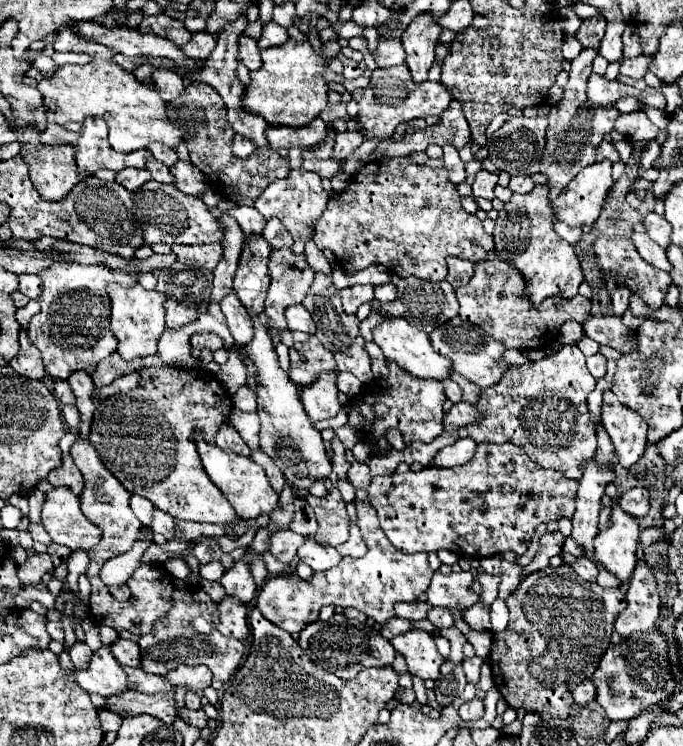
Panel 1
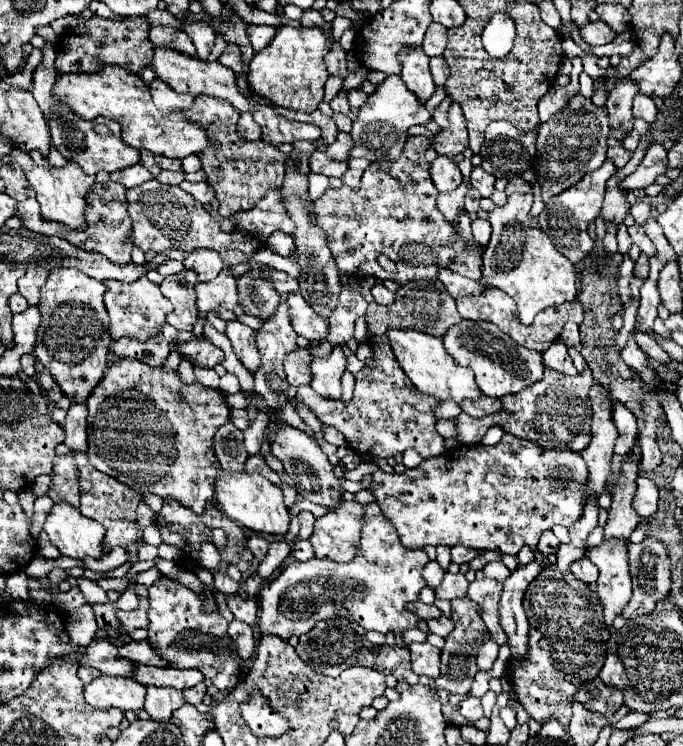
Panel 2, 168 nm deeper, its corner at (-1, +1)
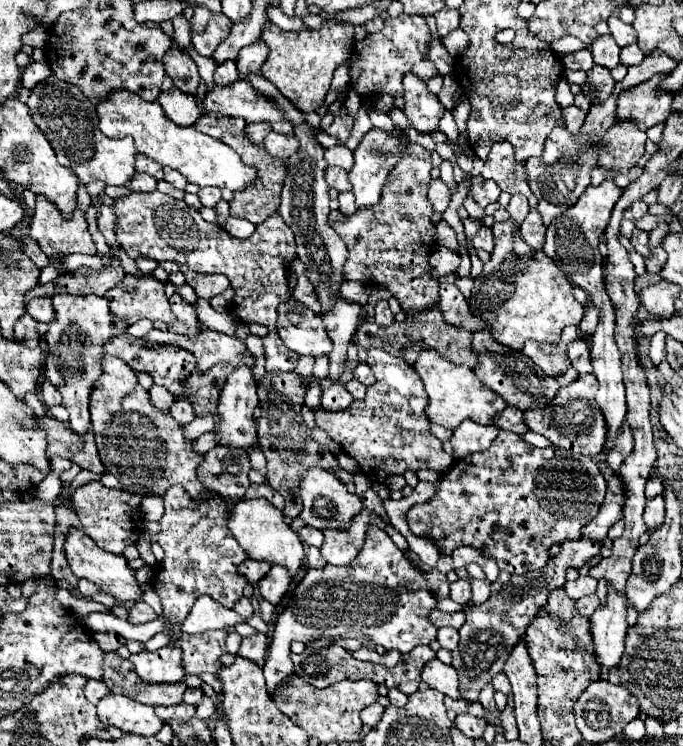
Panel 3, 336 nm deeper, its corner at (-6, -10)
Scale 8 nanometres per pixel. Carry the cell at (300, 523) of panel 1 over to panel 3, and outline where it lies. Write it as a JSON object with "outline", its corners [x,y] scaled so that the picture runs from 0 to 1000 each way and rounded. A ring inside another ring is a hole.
{"outline":[[[442,706],[439,712],[436,712],[436,717],[439,717],[439,723],[442,723],[442,728],[445,731],[460,731],[460,733],[471,733],[471,714],[466,712],[466,709],[460,709],[460,706]]]}

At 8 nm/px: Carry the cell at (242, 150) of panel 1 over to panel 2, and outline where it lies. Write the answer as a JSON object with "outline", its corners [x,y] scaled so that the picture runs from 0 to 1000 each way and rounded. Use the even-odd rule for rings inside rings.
{"outline":[[[356,150],[350,155],[350,164],[347,164],[347,177],[356,188],[379,188],[382,185],[382,172],[379,166],[370,161],[367,150]]]}

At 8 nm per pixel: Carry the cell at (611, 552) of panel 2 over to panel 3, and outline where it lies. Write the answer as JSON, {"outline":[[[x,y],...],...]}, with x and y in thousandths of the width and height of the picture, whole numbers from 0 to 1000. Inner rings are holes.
{"outline":[[[890,787],[890,811],[864,827],[867,867],[878,891],[878,910],[890,910],[896,894],[905,894],[914,878],[917,854],[917,800]]]}

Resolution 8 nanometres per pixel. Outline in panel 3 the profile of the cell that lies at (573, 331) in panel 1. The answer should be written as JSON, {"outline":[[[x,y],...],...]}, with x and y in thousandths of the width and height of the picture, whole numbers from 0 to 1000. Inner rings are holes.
{"outline":[[[846,454],[840,460],[835,460],[832,465],[832,479],[837,484],[837,492],[846,497],[846,500],[867,500],[867,489],[864,489],[864,465],[858,457]]]}

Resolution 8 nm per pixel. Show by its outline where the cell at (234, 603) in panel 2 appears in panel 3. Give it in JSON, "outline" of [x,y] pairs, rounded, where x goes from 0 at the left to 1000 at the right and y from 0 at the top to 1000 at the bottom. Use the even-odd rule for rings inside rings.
{"outline":[[[375,849],[369,854],[357,854],[348,878],[357,883],[369,883],[369,889],[375,889],[378,894],[387,894],[387,883],[389,883],[389,870],[392,870],[392,857],[384,849]]]}

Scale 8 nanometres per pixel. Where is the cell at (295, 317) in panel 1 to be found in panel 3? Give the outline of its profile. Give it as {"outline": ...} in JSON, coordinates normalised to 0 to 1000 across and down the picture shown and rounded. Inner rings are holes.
{"outline":[[[422,401],[407,409],[407,449],[425,471],[436,476],[471,479],[486,471],[486,457],[474,444],[474,433],[469,422],[460,422],[433,401]]]}

